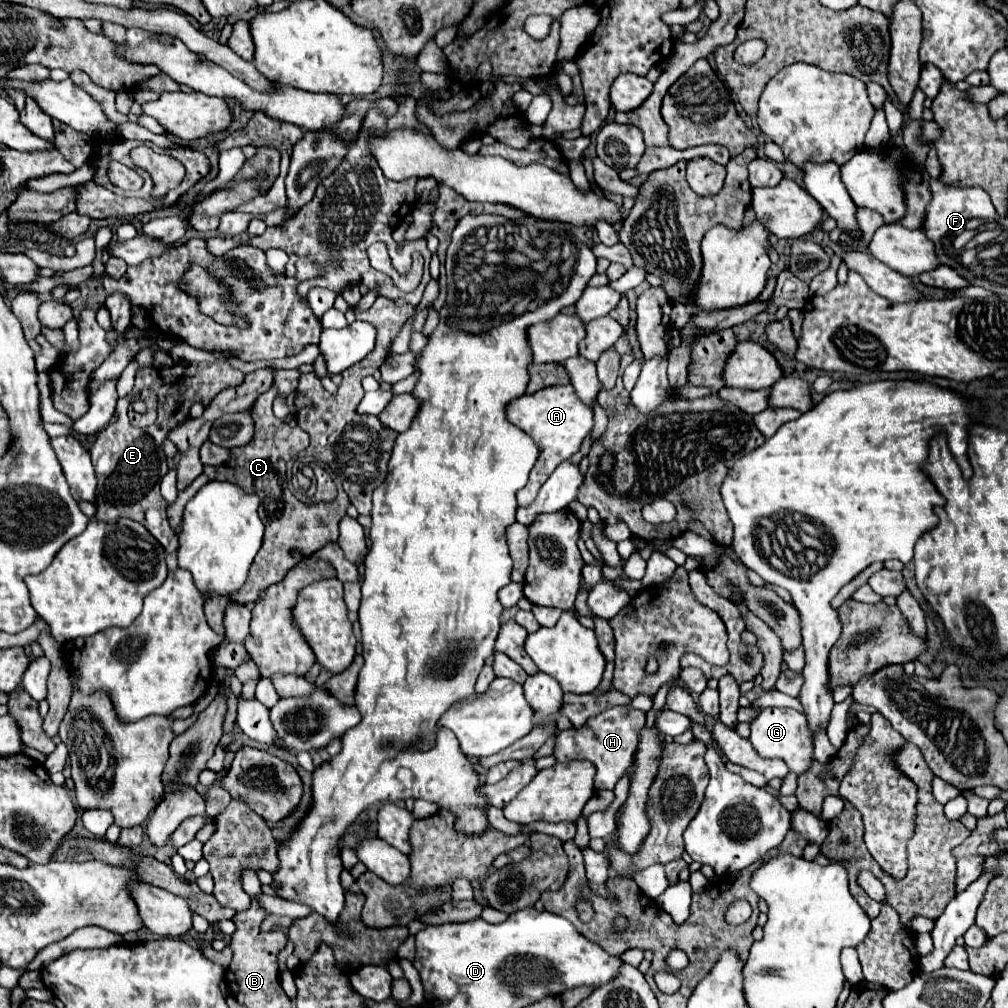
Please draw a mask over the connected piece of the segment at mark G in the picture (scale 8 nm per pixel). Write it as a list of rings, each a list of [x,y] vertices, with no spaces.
[[[763,707],[757,717],[749,723],[751,735],[749,741],[761,757],[777,757],[783,759],[791,773],[801,775],[807,771],[813,759],[813,743],[809,739],[809,727],[805,723],[805,715],[789,709],[789,707]]]

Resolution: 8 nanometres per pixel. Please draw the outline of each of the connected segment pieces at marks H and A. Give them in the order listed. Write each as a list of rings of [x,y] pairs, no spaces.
[[[623,705],[609,707],[601,711],[597,717],[589,719],[583,727],[579,729],[567,729],[557,733],[557,743],[555,743],[555,759],[565,763],[571,759],[587,759],[597,767],[595,775],[595,789],[613,789],[617,779],[625,773],[633,759],[633,747],[639,743],[639,731],[645,727],[645,713],[643,711],[629,711]]]
[[[557,385],[557,387],[545,387],[531,395],[525,393],[509,401],[509,405],[505,407],[505,415],[513,425],[523,429],[537,445],[541,445],[541,453],[537,457],[535,467],[529,473],[527,485],[517,493],[519,507],[527,507],[529,503],[537,499],[537,491],[549,479],[549,475],[553,473],[553,467],[557,467],[557,463],[565,459],[571,459],[579,451],[583,437],[593,427],[593,411],[577,399],[571,385]]]

